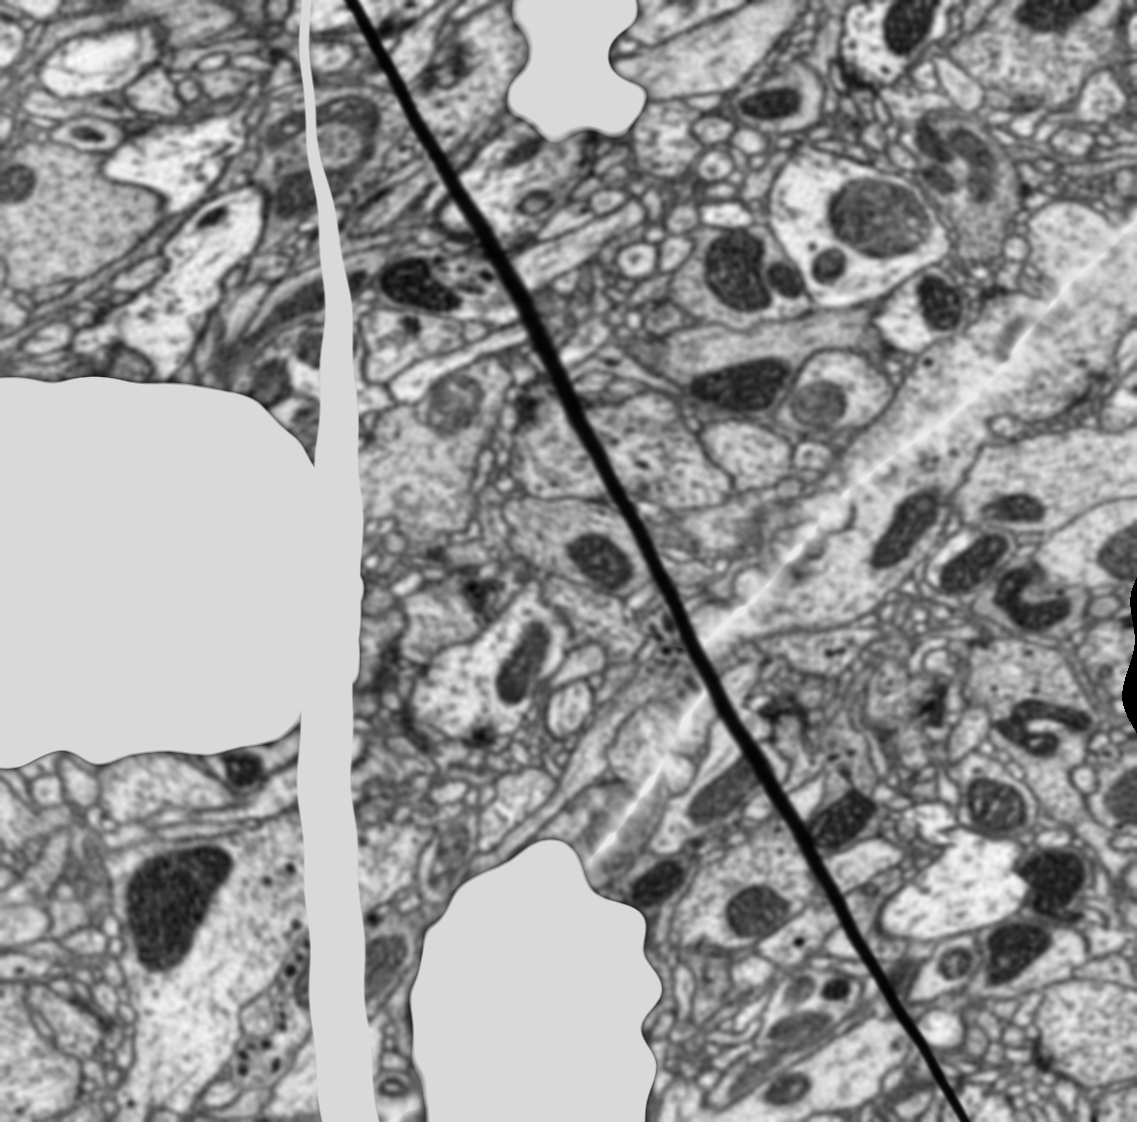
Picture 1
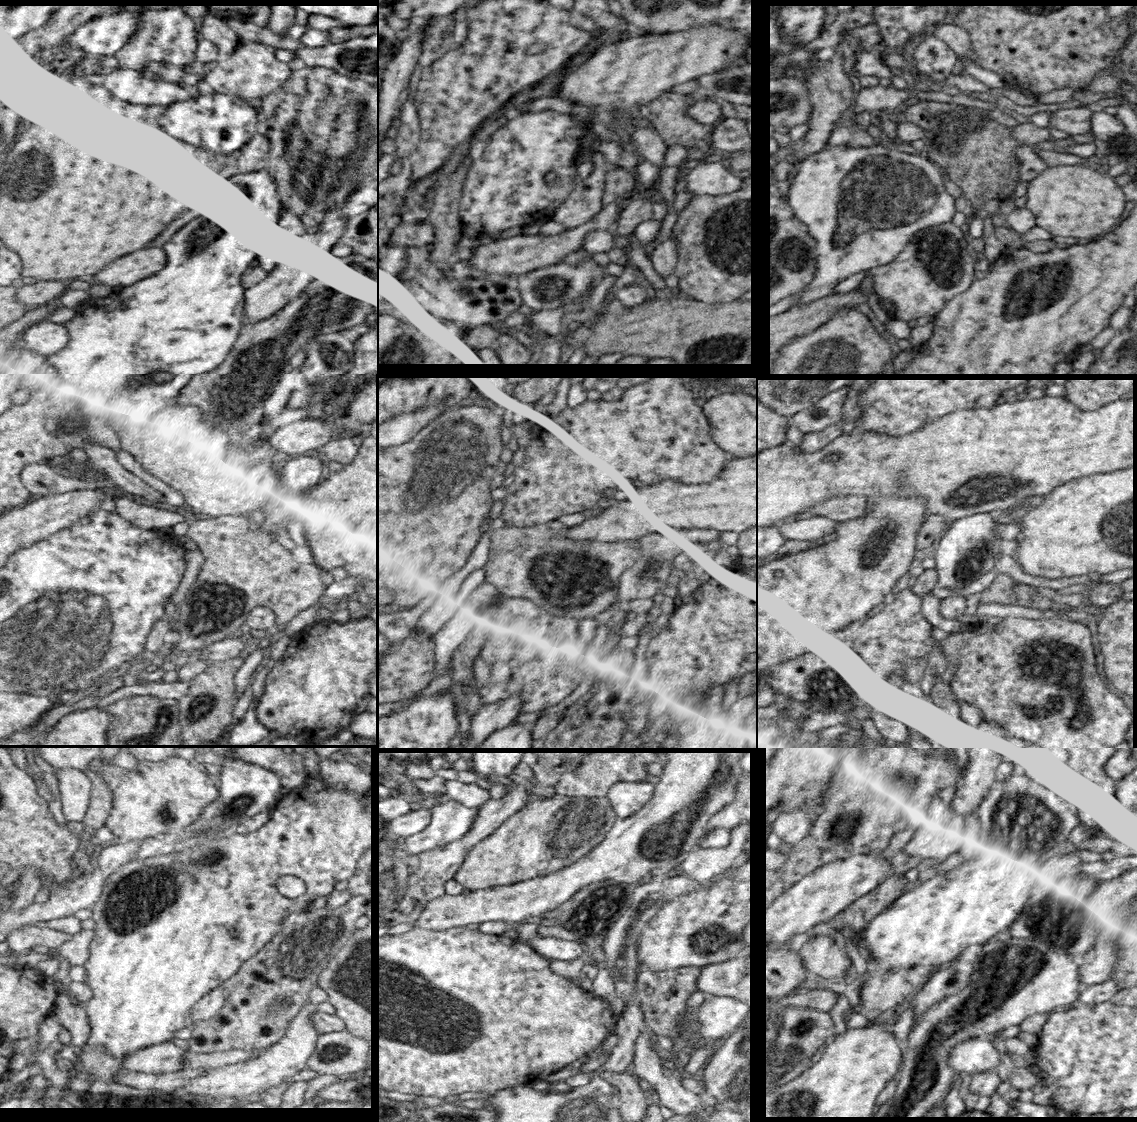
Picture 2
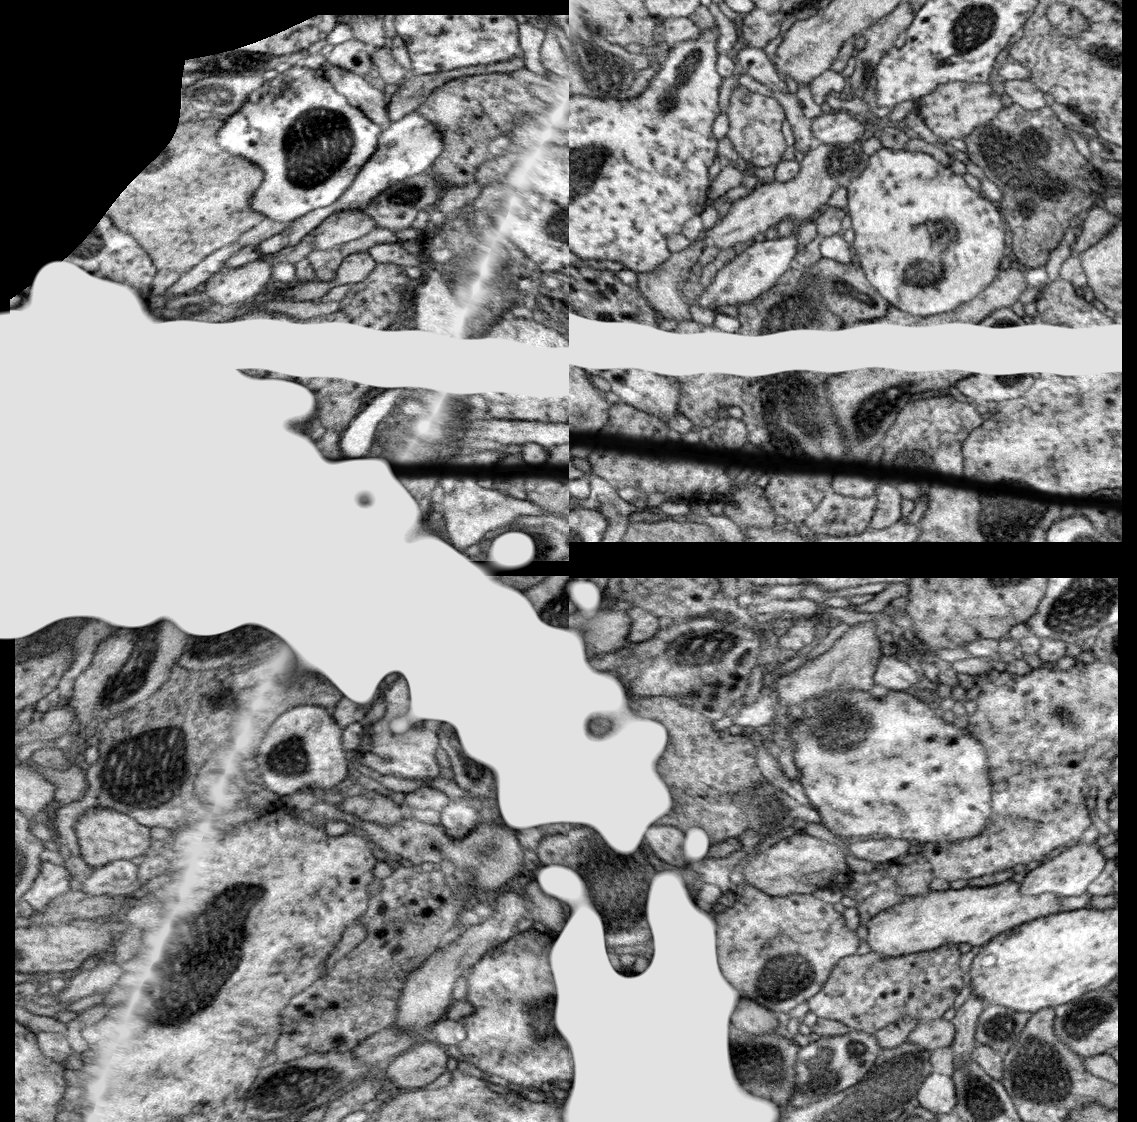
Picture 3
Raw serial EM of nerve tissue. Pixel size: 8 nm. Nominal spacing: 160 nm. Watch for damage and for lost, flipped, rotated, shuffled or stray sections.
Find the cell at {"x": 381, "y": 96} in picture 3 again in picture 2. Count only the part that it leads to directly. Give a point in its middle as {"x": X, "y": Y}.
{"x": 170, "y": 36}

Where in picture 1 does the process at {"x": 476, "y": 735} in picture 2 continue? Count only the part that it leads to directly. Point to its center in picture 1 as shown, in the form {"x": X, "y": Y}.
{"x": 593, "y": 658}

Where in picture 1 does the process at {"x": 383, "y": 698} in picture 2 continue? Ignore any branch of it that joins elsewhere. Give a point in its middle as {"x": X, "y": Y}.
{"x": 451, "y": 612}

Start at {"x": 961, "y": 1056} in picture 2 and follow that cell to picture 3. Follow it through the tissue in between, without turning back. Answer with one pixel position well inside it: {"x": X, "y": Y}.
{"x": 937, "y": 1095}

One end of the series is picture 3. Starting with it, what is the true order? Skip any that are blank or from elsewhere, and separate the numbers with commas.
3, 1, 2

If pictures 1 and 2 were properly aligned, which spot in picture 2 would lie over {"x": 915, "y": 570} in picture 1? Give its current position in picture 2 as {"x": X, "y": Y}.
{"x": 925, "y": 550}

